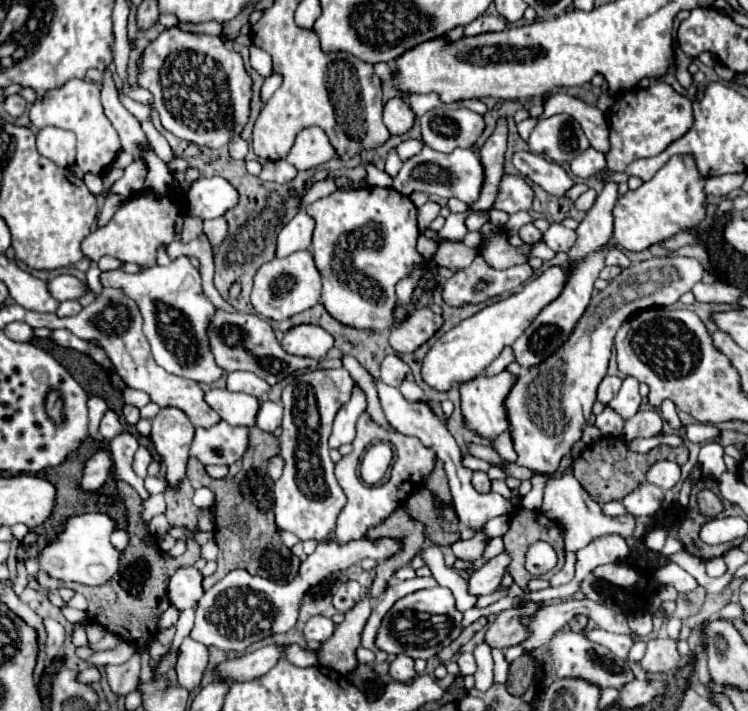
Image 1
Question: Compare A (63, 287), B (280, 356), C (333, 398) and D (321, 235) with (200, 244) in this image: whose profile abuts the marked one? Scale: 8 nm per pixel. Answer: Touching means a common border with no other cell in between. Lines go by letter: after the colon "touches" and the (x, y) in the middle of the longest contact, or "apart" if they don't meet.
A: apart
B: touches (226, 310)
C: apart
D: apart

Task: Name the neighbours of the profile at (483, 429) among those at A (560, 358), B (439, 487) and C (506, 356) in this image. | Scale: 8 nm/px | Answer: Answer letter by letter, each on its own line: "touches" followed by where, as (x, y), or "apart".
A: touches (505, 402)
B: apart
C: touches (494, 374)

